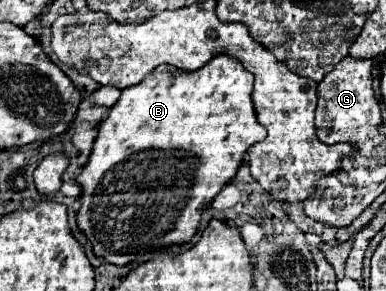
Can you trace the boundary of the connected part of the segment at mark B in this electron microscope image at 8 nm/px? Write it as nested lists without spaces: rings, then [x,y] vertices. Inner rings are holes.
[[[226,55],[212,57],[202,69],[196,69],[194,73],[182,73],[182,69],[170,69],[166,65],[158,65],[158,69],[154,69],[154,73],[142,79],[138,85],[122,89],[120,99],[116,101],[114,107],[110,107],[108,119],[104,119],[98,127],[98,135],[96,135],[90,159],[82,167],[80,175],[76,177],[78,185],[82,187],[82,207],[78,209],[78,227],[86,233],[88,241],[92,243],[94,253],[114,265],[132,263],[136,255],[152,251],[152,249],[168,247],[174,243],[188,243],[200,225],[202,211],[212,203],[216,193],[234,179],[246,149],[252,143],[262,141],[264,137],[266,137],[266,127],[258,123],[256,113],[254,113],[254,103],[252,103],[252,73],[246,71],[236,57],[226,57]]]

